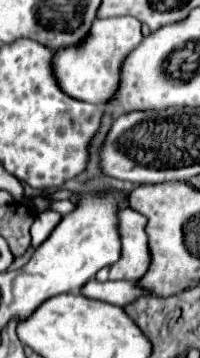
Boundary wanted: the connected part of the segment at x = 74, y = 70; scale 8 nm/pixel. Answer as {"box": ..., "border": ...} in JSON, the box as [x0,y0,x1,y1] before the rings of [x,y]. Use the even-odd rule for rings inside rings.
{"box":[52,16,142,106],"border":[[[124,16],[92,22],[88,38],[80,40],[74,46],[58,48],[52,58],[52,72],[56,76],[60,90],[74,100],[104,106],[104,102],[112,96],[112,90],[116,90],[120,62],[124,60],[124,54],[128,54],[128,50],[136,48],[140,42],[142,32],[140,22],[136,18]]]}

